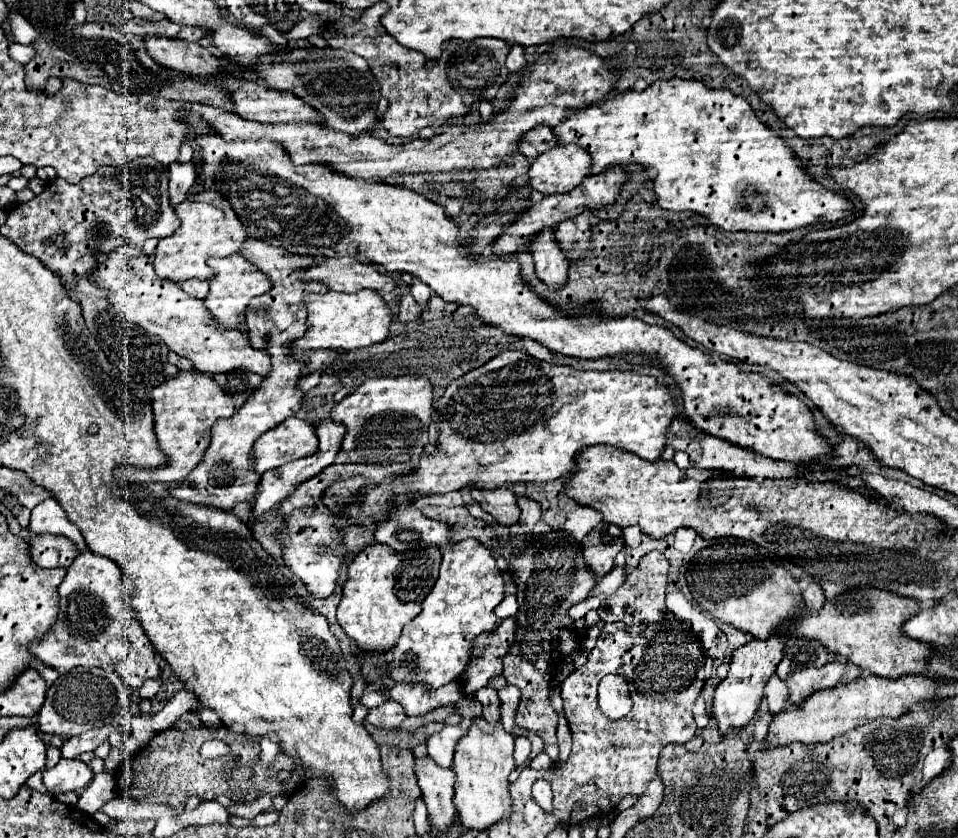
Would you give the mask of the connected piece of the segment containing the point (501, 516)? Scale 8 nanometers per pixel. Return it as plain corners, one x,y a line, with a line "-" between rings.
472,488
472,498
486,510
490,512
498,524
502,526
512,526
518,522
520,512
518,512
518,502
516,494
508,488
498,488
498,490
474,490

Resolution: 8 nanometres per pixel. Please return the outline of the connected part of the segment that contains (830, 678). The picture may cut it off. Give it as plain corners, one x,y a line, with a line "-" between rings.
830,662
822,668
804,668
788,676
786,684
790,688
790,700
794,704
802,704
808,696
812,696
818,690
834,688
838,686
844,676
844,664

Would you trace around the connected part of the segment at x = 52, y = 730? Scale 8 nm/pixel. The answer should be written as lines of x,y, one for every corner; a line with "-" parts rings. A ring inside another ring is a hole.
72,668
58,676
48,688
46,702
38,714
38,728
44,734
78,736
90,728
110,724
122,710
130,706
132,690
114,670
104,668

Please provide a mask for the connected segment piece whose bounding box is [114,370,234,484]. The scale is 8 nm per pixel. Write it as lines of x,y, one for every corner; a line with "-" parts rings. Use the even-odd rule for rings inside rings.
196,370
178,372
174,378
168,378
152,392
152,410
154,410
154,432
158,448
168,456
168,462
160,468
134,468
120,464
114,468
114,482
180,482
188,472
202,460
208,442
210,428
220,418
230,418
234,414
232,400
224,394
218,382

